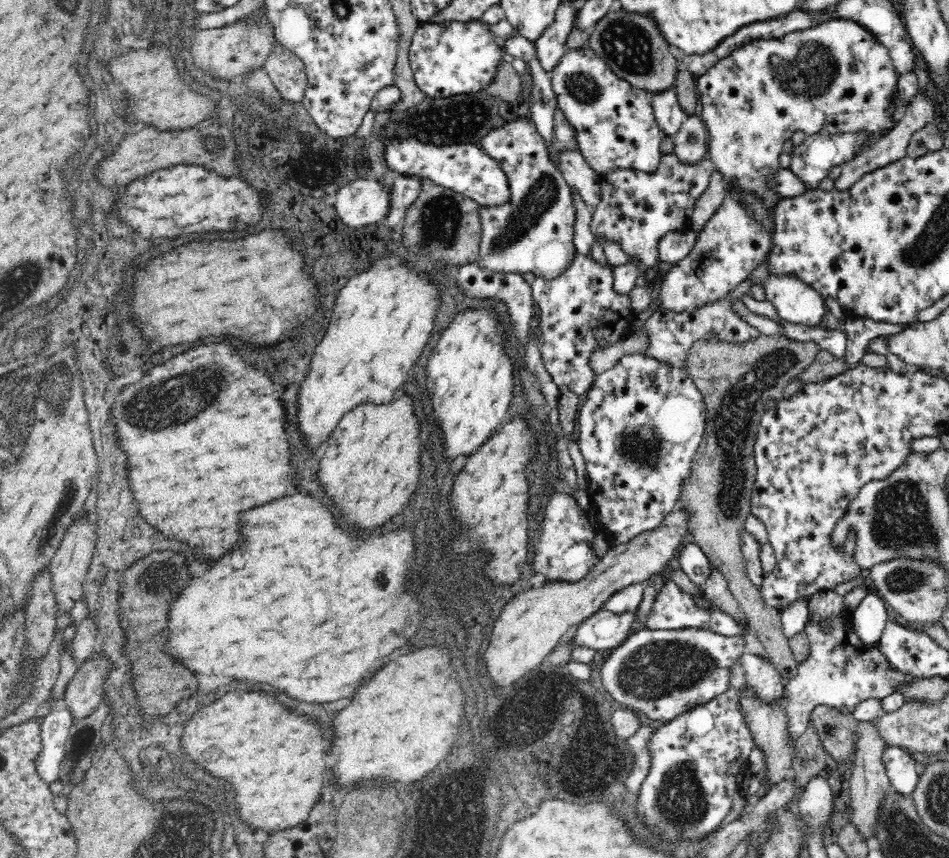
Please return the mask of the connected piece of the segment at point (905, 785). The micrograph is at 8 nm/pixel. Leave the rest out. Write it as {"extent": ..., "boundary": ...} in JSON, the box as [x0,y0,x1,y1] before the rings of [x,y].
{"extent":[884,746,919,795],"boundary":[[[887,746],[884,752],[884,764],[889,781],[896,791],[910,795],[919,780],[916,761],[908,750],[900,746]]]}

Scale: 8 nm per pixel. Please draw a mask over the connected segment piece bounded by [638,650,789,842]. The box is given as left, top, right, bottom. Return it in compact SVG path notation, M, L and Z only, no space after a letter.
M742 650L732 664L728 666L728 676L731 686L726 686L722 694L716 694L709 702L694 706L691 710L676 716L672 721L666 723L654 740L650 742L650 751L652 751L653 763L652 772L642 784L640 798L638 798L638 810L642 814L644 824L648 824L653 832L663 830L665 836L678 838L684 836L684 841L690 842L692 838L698 838L698 834L706 834L714 830L724 816L728 814L732 799L736 797L737 782L736 775L746 774L749 771L748 756L753 752L752 736L749 735L744 725L743 717L737 710L736 690L740 682L751 682L757 686L757 692L761 698L781 699L783 689L789 683L789 679L782 676L777 666L774 666L769 659L765 659Z

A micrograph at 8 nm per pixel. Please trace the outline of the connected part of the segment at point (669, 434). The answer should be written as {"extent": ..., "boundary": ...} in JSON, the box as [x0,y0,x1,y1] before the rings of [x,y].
{"extent":[575,354,704,548],"boundary":[[[623,354],[621,358],[614,364],[613,368],[605,372],[598,373],[593,385],[581,397],[581,402],[577,410],[575,425],[578,426],[578,448],[585,460],[587,472],[587,491],[590,498],[591,511],[596,511],[598,523],[595,525],[596,532],[602,532],[608,541],[609,548],[627,545],[636,536],[654,530],[660,526],[660,522],[681,505],[683,490],[686,481],[691,477],[693,468],[693,457],[698,449],[698,444],[702,440],[702,432],[704,432],[704,401],[701,392],[696,388],[694,381],[680,367],[674,367],[668,363],[662,363],[653,357],[644,354]]]}

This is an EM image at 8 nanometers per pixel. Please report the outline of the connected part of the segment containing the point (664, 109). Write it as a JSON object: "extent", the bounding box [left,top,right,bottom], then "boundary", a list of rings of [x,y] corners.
{"extent":[651,86,689,136],"boundary":[[[668,86],[664,90],[656,90],[651,103],[658,124],[665,134],[673,136],[674,132],[678,132],[682,122],[688,118],[689,113],[680,104],[678,93],[673,86]]]}

